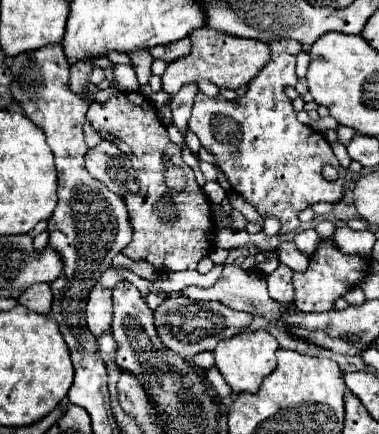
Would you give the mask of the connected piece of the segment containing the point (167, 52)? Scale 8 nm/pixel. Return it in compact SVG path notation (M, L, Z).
M183 38L179 42L173 42L169 46L153 46L149 50L149 54L155 58L155 60L165 60L165 62L173 62L177 58L183 58L191 52L191 42L189 38Z

